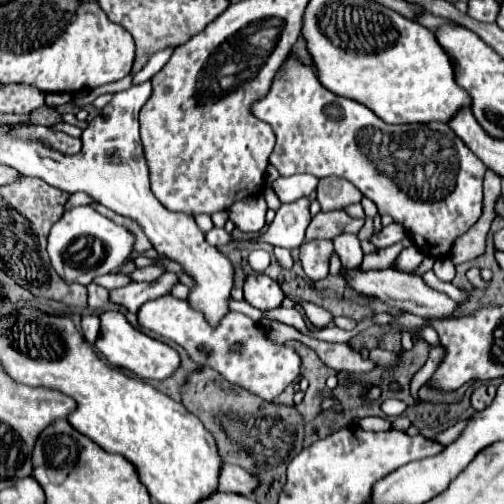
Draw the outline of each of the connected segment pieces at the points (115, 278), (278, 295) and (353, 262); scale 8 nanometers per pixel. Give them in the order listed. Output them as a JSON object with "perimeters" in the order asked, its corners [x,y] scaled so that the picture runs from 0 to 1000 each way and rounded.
{"perimeters":[[[[208,544],[208,548],[192,548],[185,560],[192,560],[196,567],[204,567],[204,571],[212,571],[212,575],[224,575],[224,571],[240,571],[240,567],[248,567],[252,560],[260,560],[248,544]]],[[[522,544],[518,548],[494,548],[486,567],[482,567],[482,579],[486,579],[486,595],[502,611],[514,611],[522,619],[554,611],[562,591],[565,591],[554,563],[542,552],[522,548]]],[[[673,464],[669,472],[661,472],[661,484],[685,536],[704,536],[716,528],[720,496],[716,496],[712,476],[700,464]]]]}

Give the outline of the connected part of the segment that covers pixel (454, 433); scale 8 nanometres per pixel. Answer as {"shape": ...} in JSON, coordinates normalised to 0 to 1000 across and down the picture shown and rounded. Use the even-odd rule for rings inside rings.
{"shape":[[[911,833],[903,845],[895,845],[895,849],[887,849],[883,857],[875,857],[871,865],[867,865],[867,877],[875,877],[875,881],[895,881],[919,853],[923,853],[923,845],[931,841],[931,833]]]}

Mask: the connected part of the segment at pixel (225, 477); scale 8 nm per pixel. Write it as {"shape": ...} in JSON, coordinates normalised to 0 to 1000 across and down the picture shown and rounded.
{"shape":[[[446,921],[438,933],[438,976],[466,976],[482,984],[502,984],[514,968],[510,940],[482,933],[478,925]]]}

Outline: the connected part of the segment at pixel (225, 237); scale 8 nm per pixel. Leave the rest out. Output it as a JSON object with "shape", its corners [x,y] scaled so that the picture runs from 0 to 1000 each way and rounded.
{"shape":[[[423,452],[407,464],[407,472],[419,488],[442,488],[442,484],[454,484],[462,476],[462,468],[446,452]]]}

